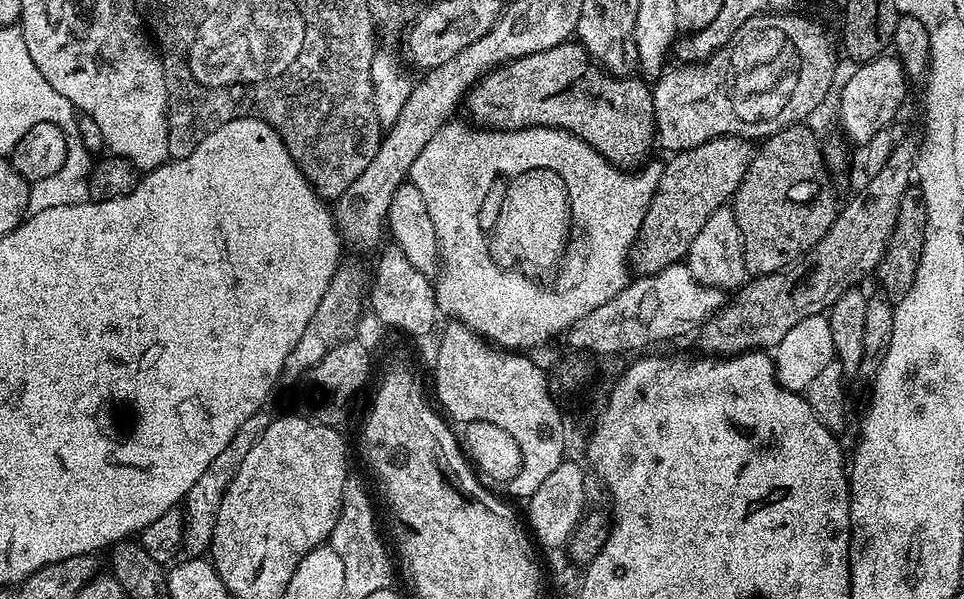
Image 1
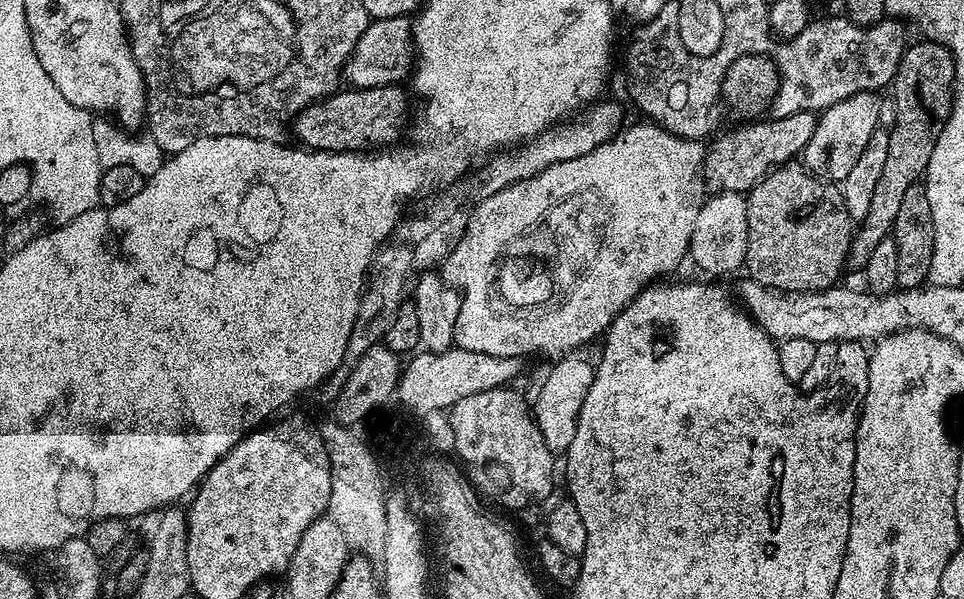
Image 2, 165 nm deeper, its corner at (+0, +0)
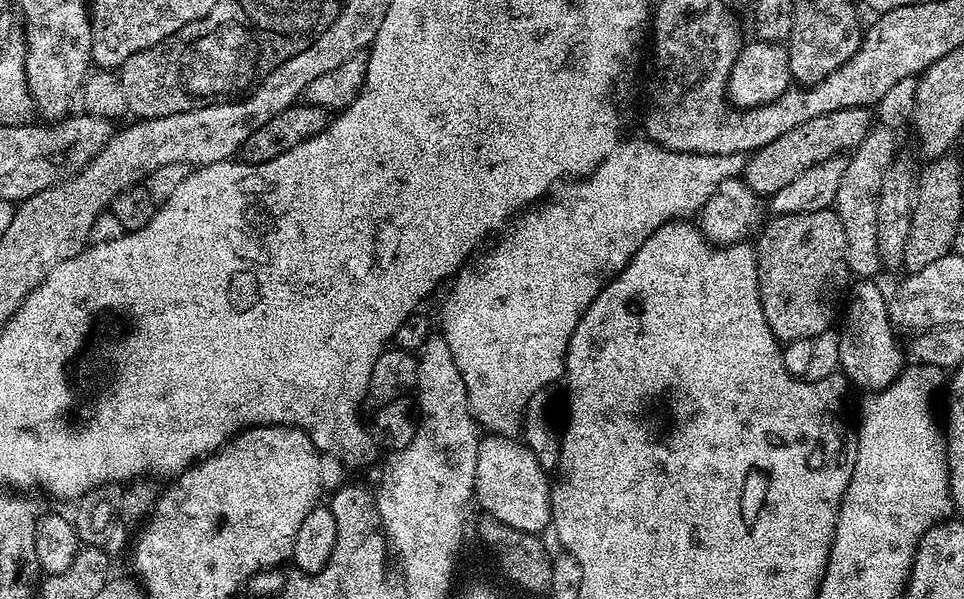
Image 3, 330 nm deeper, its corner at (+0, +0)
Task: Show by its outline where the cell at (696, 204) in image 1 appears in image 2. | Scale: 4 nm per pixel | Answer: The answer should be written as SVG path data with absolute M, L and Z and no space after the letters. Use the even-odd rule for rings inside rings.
M799 112L786 118L760 118L755 122L745 123L748 125L737 132L728 132L725 136L717 135L711 141L713 144L707 145L704 153L703 179L708 179L713 193L747 194L763 176L779 168L781 164L795 161L803 153L814 134L817 117L815 112Z

